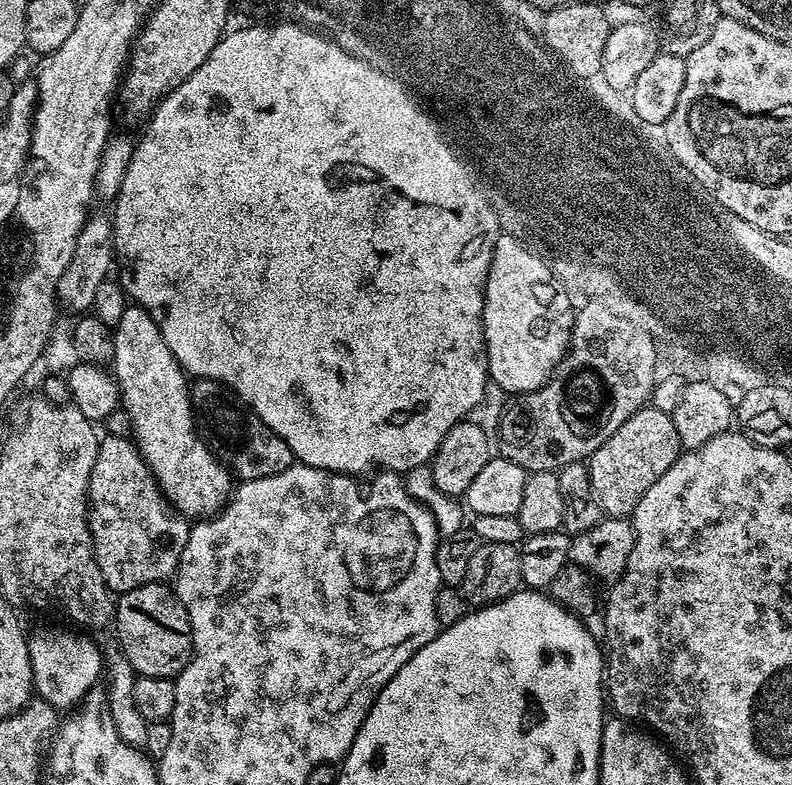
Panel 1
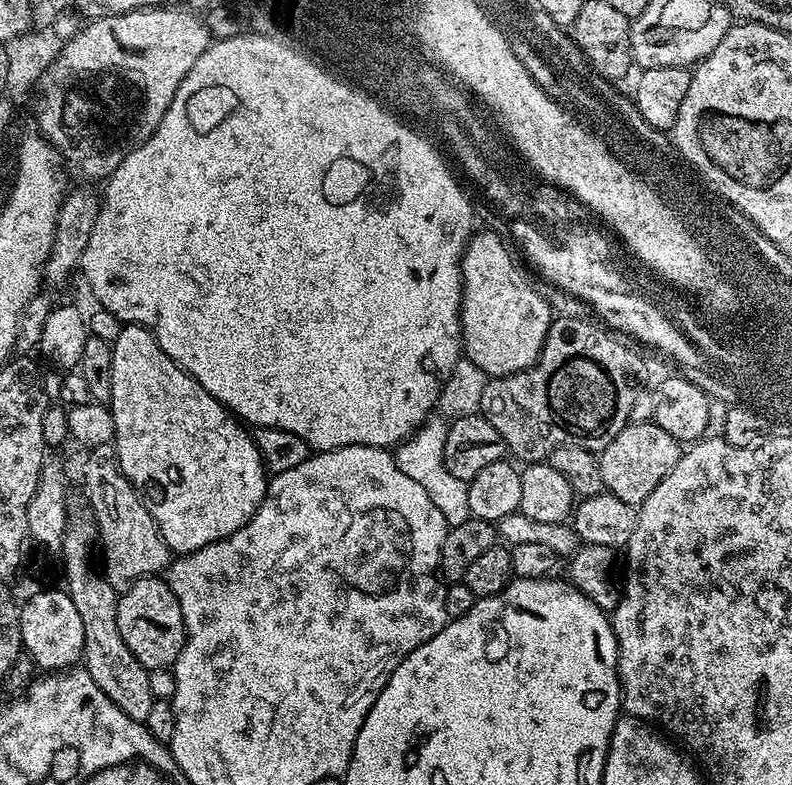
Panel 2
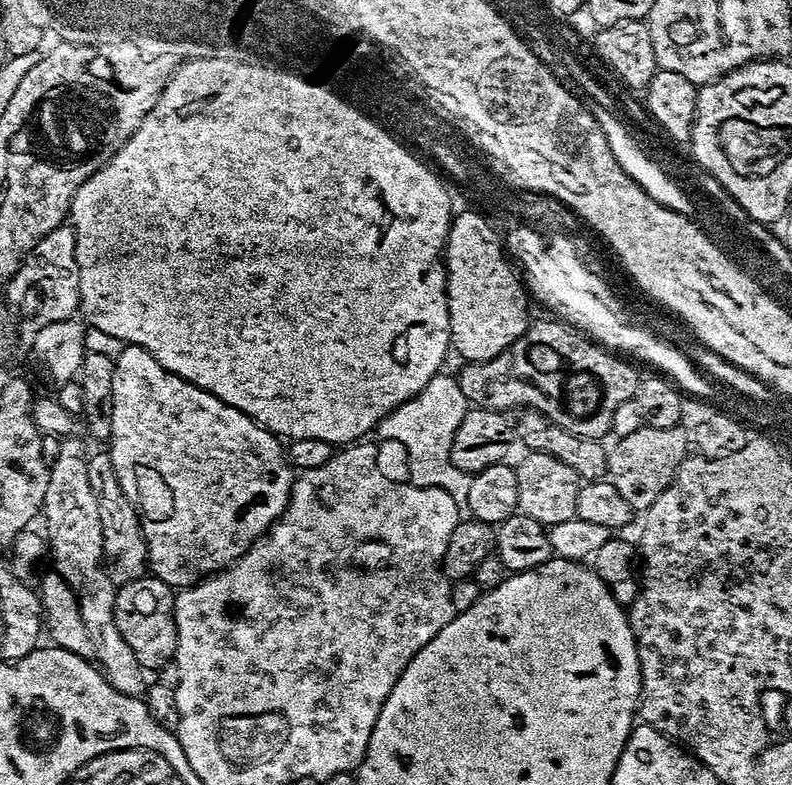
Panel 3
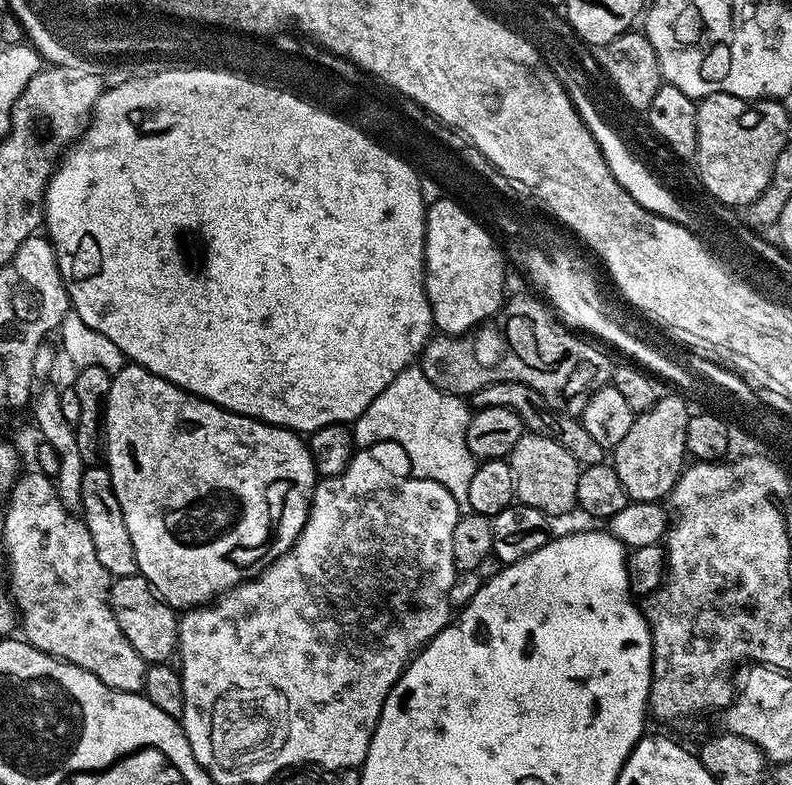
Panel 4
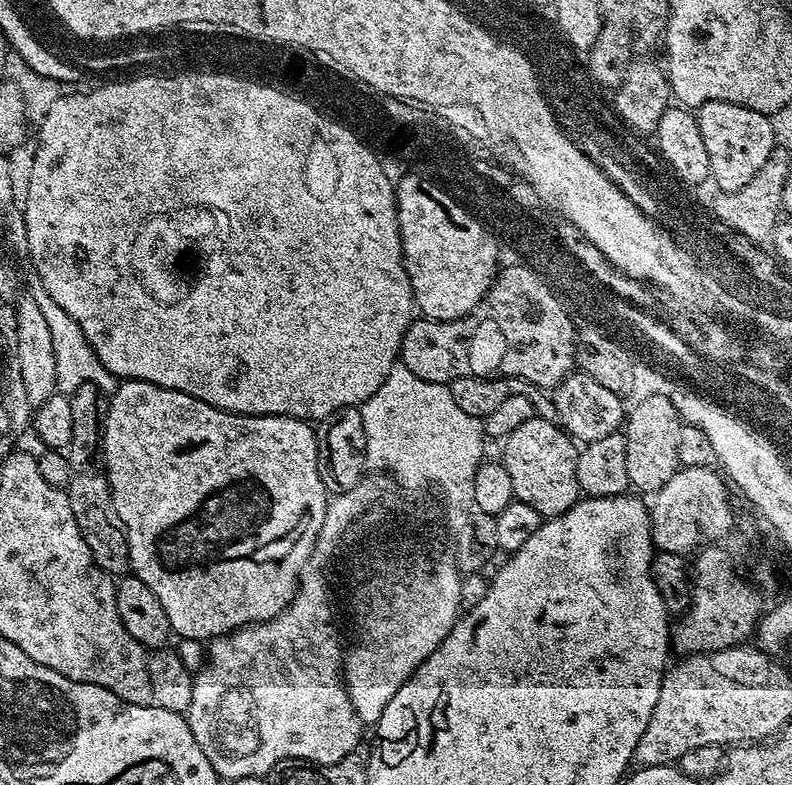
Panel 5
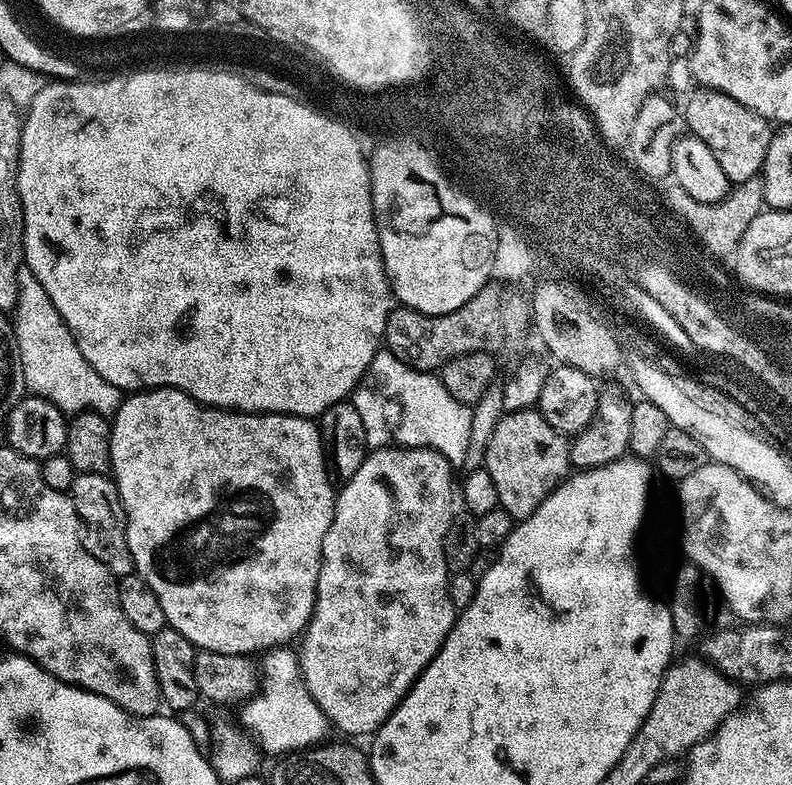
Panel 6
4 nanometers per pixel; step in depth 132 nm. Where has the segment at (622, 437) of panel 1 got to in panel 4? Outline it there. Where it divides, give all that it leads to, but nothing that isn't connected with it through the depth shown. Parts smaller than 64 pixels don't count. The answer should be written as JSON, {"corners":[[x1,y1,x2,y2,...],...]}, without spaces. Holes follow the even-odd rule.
{"corners":[[661,395,653,408,637,415,626,438,611,449,612,469,618,474,618,482,622,482,629,501,641,500,651,504,663,501,686,467,686,422,690,407,683,395,677,395]]}

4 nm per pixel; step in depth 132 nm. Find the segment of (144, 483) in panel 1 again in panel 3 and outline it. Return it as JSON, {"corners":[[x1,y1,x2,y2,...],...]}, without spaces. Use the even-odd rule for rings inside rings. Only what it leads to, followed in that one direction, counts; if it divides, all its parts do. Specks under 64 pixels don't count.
{"corners":[[93,451,88,457,88,473,90,487,94,490,94,498,98,498,98,514,102,518,102,546,104,547,104,568,112,583,119,586,129,584,145,575,148,568,148,547,142,534,140,516,136,507,128,501,122,486,116,477,112,465,112,457,107,451]]}

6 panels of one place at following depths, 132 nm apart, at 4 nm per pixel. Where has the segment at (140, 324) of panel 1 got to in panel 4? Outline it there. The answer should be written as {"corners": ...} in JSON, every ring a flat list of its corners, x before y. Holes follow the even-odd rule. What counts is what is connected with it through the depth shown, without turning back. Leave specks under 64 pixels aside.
{"corners":[[131,362,125,363,124,369,113,375,104,413,104,426,106,460,108,456,106,467,112,479,112,489,118,498,118,506,122,506,122,514,126,518,126,530,130,530,136,571,152,583,156,593,172,608,191,610,207,606,245,581,260,575,269,564,273,564,278,557,286,554,286,550,290,550,302,526,306,526,318,477,312,455,301,433,291,432,290,429,280,428,276,424,265,424,263,420,251,420,249,416,239,416,237,412,227,412,225,408,220,408,201,396,195,396,192,392,166,382,166,378,146,370,141,364]]}

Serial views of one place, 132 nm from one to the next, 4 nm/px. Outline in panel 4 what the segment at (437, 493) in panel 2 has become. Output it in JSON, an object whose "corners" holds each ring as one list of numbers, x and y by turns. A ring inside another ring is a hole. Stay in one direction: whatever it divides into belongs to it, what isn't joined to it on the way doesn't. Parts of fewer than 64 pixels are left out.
{"corners":[[415,364,400,371,390,386,386,386,367,410,353,421,353,443,359,449,368,450,380,441,398,442,410,459,411,475,445,486,458,502,461,513,466,514,471,511,470,479,478,463,466,445,470,420,469,405,459,396,438,390]]}

